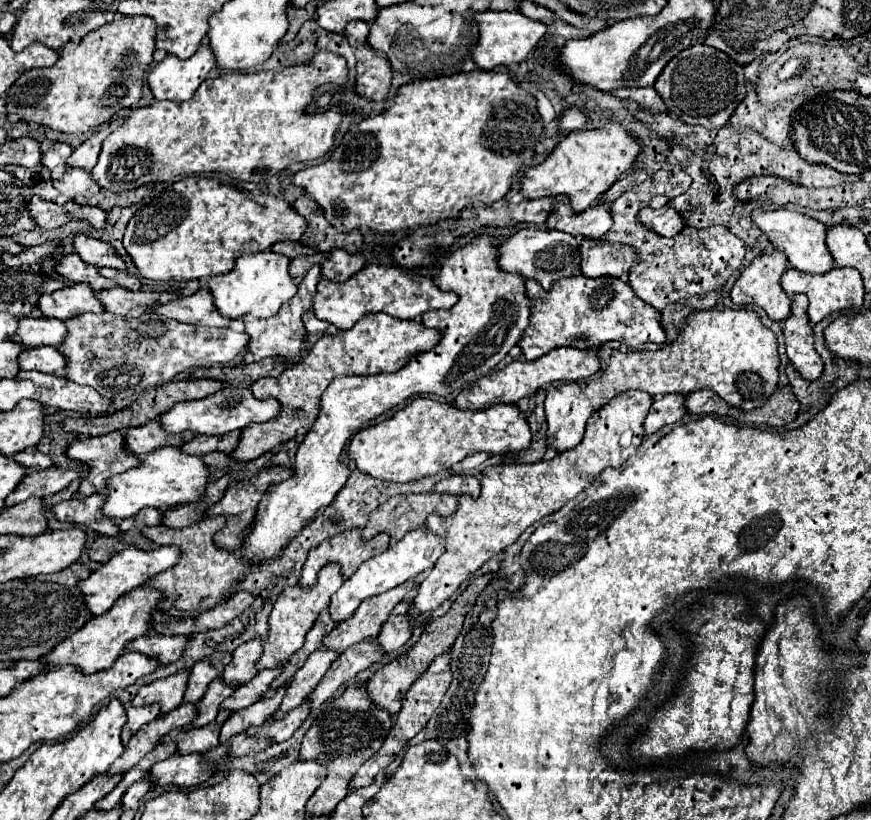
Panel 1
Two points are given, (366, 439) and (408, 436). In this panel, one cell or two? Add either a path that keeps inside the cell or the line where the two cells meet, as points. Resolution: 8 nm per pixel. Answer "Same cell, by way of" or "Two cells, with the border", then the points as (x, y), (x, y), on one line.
Same cell, by way of (373, 434)

